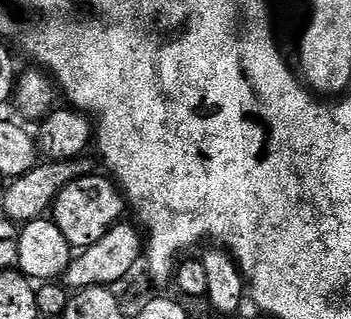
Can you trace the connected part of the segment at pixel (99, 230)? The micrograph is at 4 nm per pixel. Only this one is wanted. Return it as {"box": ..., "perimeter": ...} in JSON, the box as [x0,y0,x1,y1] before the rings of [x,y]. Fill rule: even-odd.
{"box":[50,174,126,250],"perimeter":[[[89,174],[80,176],[70,186],[66,186],[56,195],[50,208],[50,218],[62,230],[66,242],[73,250],[83,250],[94,246],[114,225],[121,223],[126,216],[126,201],[120,185],[107,175]]]}

